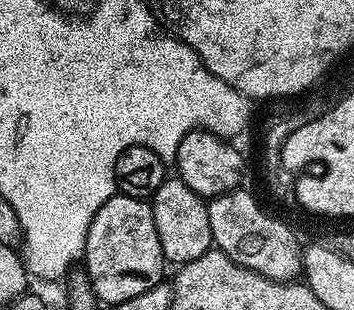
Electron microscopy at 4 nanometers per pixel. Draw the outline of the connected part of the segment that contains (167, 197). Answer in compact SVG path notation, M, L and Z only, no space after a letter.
M177 175L167 176L164 183L149 198L152 219L156 223L156 235L160 239L163 258L174 267L187 265L192 259L200 259L214 245L212 223L208 223L208 201Z

